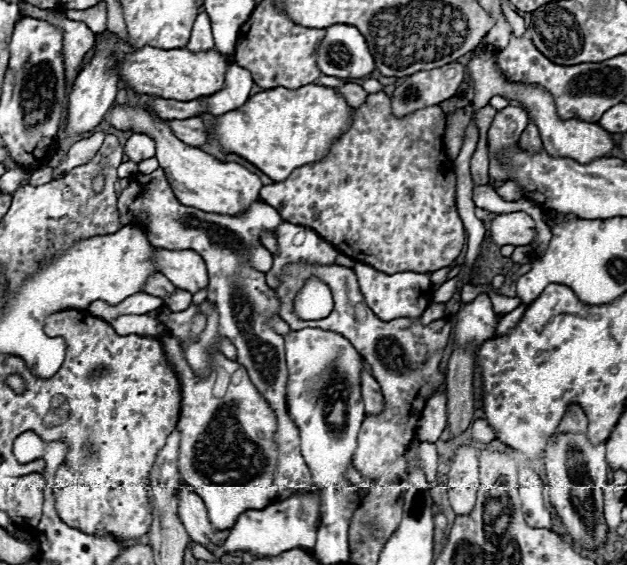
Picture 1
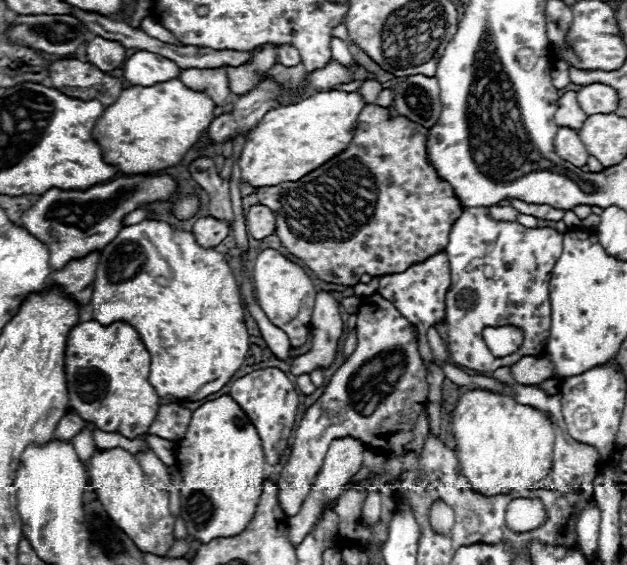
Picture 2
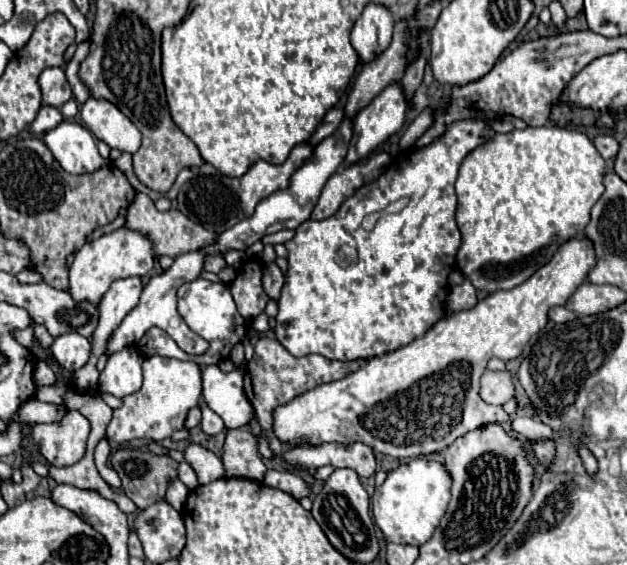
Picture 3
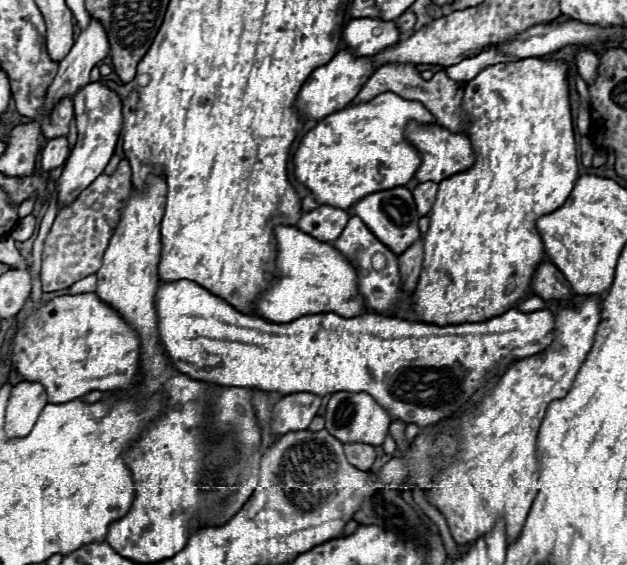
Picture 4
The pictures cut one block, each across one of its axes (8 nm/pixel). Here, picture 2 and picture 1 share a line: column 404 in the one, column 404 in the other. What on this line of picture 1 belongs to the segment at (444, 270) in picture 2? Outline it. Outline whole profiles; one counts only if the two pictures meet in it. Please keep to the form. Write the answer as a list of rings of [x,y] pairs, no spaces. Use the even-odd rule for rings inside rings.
[[[356,264],[354,272],[360,282],[360,290],[366,298],[366,304],[372,308],[372,312],[382,320],[394,320],[394,318],[418,318],[430,304],[430,272],[396,272],[396,274],[384,274],[374,270],[368,264]]]

